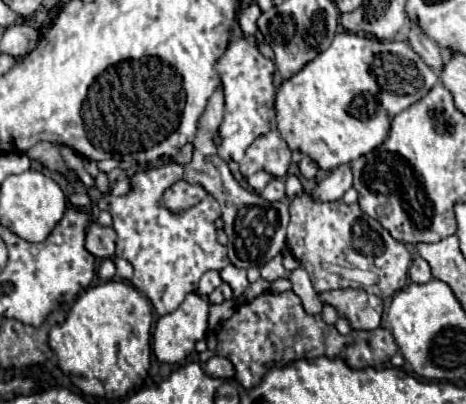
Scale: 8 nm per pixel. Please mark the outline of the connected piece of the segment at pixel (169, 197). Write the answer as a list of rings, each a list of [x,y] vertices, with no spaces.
[[[177,180],[171,188],[167,188],[161,196],[161,206],[179,214],[187,208],[193,208],[207,196],[205,188],[199,184],[187,184],[185,180]]]

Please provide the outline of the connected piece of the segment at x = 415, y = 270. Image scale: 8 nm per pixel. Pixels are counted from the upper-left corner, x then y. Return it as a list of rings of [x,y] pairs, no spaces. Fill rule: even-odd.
[[[417,256],[417,258],[413,260],[413,264],[411,264],[411,268],[409,268],[409,278],[411,278],[413,282],[417,282],[417,284],[429,282],[429,280],[433,278],[429,264],[427,264],[421,256]]]

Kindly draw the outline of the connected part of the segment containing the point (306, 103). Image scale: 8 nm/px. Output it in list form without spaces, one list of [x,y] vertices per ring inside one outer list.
[[[343,32],[333,38],[333,44],[325,52],[279,86],[275,96],[275,124],[291,150],[301,150],[311,156],[321,170],[333,170],[383,144],[389,136],[391,120],[401,110],[421,100],[437,80],[439,76],[435,70],[427,68],[423,58],[407,42],[367,40],[363,36]]]

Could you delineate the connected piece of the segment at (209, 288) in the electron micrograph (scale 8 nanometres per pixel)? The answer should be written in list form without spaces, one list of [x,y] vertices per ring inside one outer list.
[[[217,270],[205,272],[205,274],[201,276],[201,280],[199,280],[199,288],[197,288],[197,292],[199,292],[201,296],[209,296],[221,282],[223,282],[223,280],[221,280],[221,276],[219,276]]]

